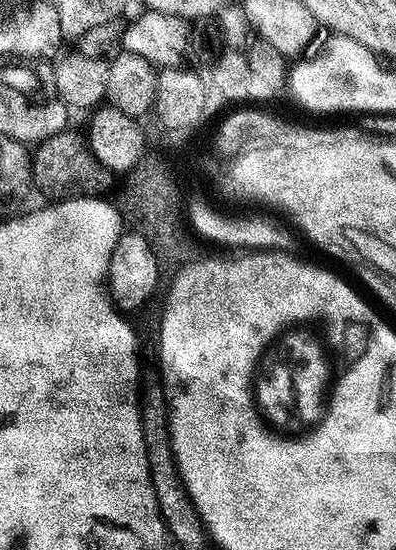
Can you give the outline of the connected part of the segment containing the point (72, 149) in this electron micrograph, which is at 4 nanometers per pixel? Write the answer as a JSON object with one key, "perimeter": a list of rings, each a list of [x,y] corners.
{"perimeter":[[[72,131],[57,133],[40,142],[31,153],[32,184],[41,193],[46,193],[54,202],[70,201],[72,197],[96,197],[105,195],[109,184],[115,180],[114,174],[107,167],[99,164],[84,142]]]}

